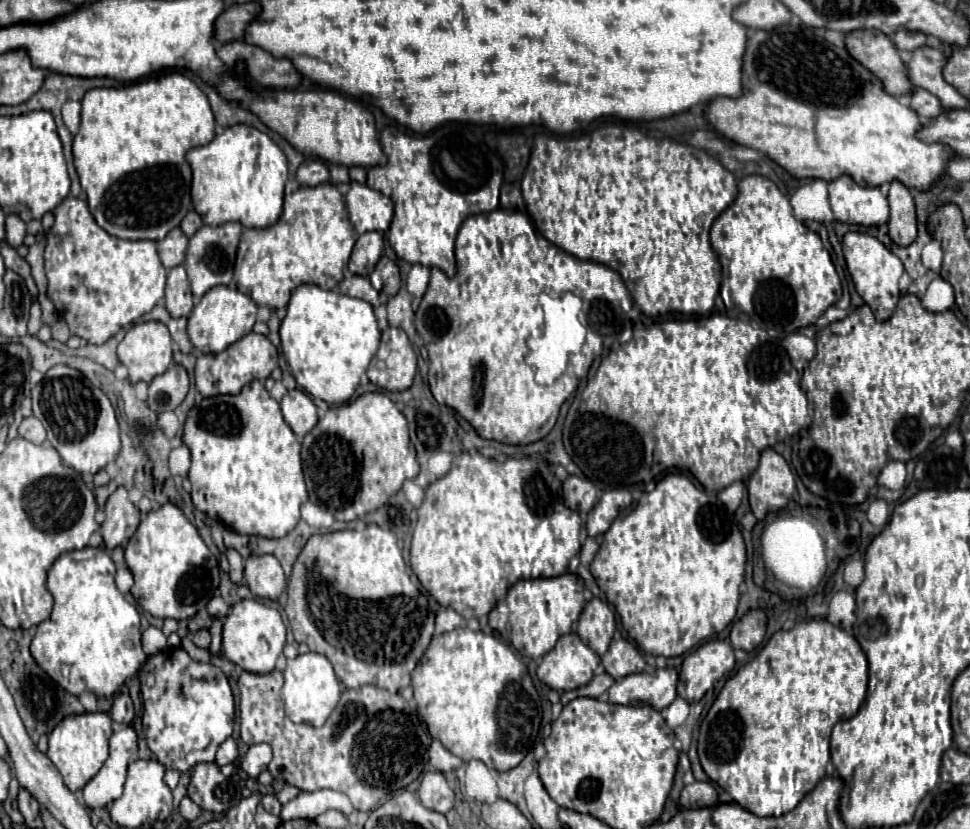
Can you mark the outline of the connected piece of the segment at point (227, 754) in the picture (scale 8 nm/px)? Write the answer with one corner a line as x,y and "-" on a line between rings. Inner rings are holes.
228,738
228,740
226,740
220,748
218,748
218,754
216,754
216,764
218,764
218,766
232,764
236,758
238,758
238,746
236,746
234,738

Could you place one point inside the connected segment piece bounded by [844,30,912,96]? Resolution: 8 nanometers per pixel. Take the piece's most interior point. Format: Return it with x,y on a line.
873,49

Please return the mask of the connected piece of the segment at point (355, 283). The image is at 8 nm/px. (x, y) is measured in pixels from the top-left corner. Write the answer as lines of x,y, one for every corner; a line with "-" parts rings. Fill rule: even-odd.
348,276
348,278
344,278
344,282
339,284
339,288
343,294
360,298
360,300
372,304
374,308
380,306
380,296
378,296
378,292
372,288
370,280
364,278
364,276

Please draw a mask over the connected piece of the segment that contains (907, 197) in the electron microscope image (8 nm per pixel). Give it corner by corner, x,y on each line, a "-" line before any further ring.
890,182
890,220
888,220
888,234
898,246
908,246
916,238
916,212
914,212
914,198
910,190
898,182

